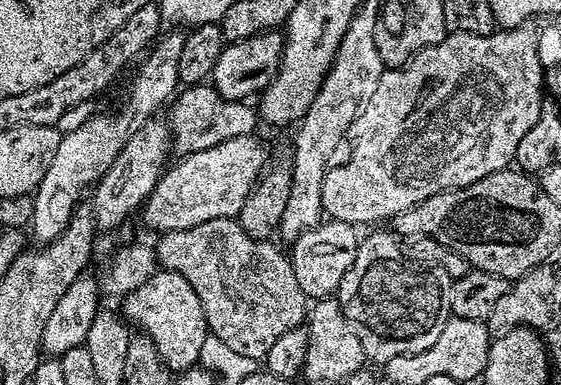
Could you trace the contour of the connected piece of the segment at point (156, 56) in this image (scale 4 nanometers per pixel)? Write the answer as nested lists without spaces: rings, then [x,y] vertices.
[[[178,29],[165,32],[143,56],[139,62],[139,69],[130,85],[130,91],[122,105],[116,113],[102,113],[84,122],[78,127],[66,131],[59,141],[58,150],[54,153],[54,158],[50,163],[42,181],[36,187],[32,195],[32,222],[30,224],[30,235],[32,231],[36,243],[43,245],[51,243],[61,235],[69,221],[72,220],[73,213],[81,204],[82,191],[87,192],[94,184],[99,182],[102,175],[109,171],[110,165],[114,163],[114,157],[118,157],[126,142],[142,127],[146,120],[153,118],[157,111],[165,102],[165,105],[173,98],[177,92],[180,82],[180,61],[182,48],[185,44],[185,34]]]

